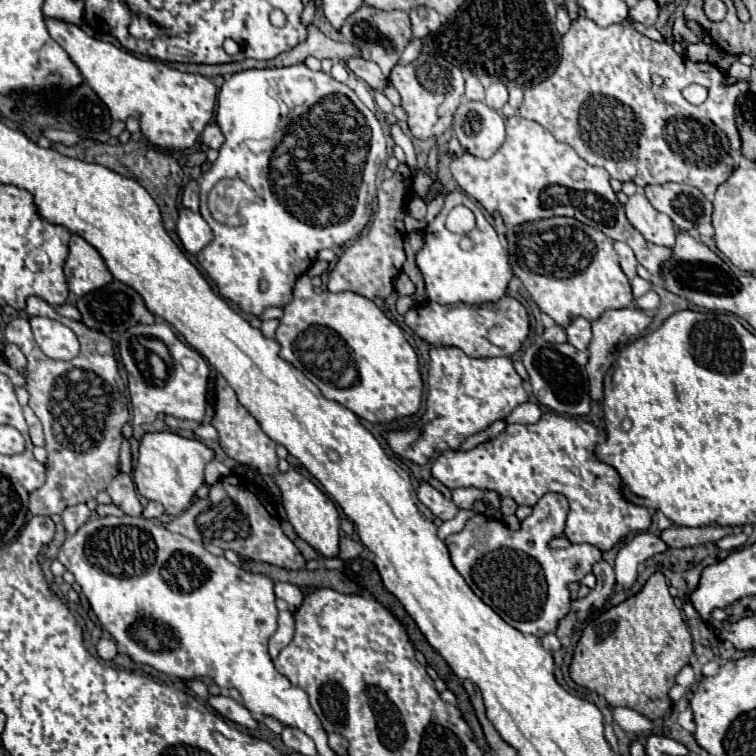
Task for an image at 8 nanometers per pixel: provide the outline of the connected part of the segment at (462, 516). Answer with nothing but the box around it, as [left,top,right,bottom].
[437,509,467,539]

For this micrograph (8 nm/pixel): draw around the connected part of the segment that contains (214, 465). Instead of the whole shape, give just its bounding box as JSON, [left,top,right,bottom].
[205,459,231,485]

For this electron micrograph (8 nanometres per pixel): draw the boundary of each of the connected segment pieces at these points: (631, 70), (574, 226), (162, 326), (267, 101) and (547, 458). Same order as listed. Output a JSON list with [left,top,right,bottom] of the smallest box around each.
[[519,17,749,199],[507,217,631,327],[119,323,209,425],[197,63,387,315],[431,411,651,551]]

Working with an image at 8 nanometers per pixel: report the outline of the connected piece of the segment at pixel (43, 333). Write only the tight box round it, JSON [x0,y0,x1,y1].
[31,317,79,361]

